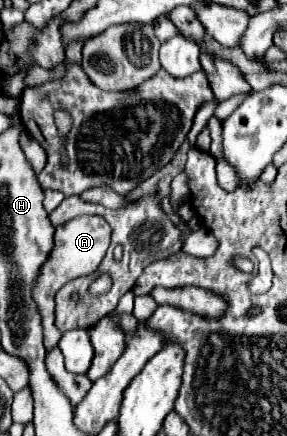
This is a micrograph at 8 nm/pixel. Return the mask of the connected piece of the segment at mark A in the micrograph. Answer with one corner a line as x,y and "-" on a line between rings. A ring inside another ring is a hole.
78,216
62,226
56,228
54,232
54,248
48,254
46,262
40,266
36,284
32,286
32,300
38,306
38,314
42,316
42,328
44,328
44,348
50,352
56,348
60,340
60,332
54,326
54,296
56,292
70,280
80,278
80,276
90,276
98,270
108,246
110,246
110,228
102,216

